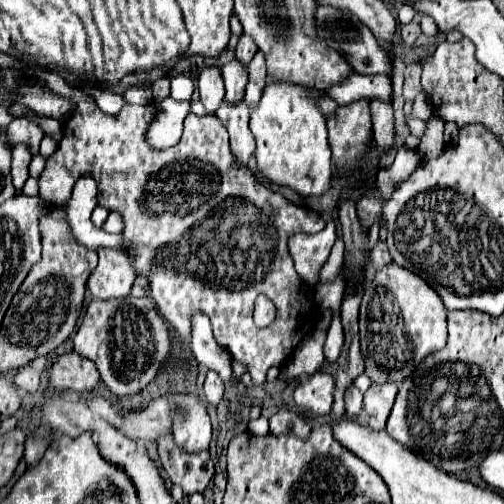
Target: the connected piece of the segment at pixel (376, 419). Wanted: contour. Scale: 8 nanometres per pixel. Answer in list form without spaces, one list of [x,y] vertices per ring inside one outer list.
[[[383,383],[383,385],[371,385],[365,393],[365,411],[369,415],[369,427],[371,429],[385,429],[387,417],[391,413],[393,401],[397,395],[397,383]]]

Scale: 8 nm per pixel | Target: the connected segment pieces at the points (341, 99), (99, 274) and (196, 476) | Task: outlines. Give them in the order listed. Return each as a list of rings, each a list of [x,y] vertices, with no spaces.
[[[349,73],[345,83],[325,89],[325,95],[337,103],[351,103],[361,99],[381,99],[391,101],[391,81],[387,75],[359,75]]]
[[[99,249],[99,265],[89,277],[89,291],[97,299],[117,299],[129,295],[137,271],[127,253],[115,249]]]
[[[171,433],[163,435],[157,441],[157,451],[159,451],[159,461],[167,471],[169,479],[175,485],[181,485],[187,495],[207,489],[215,473],[215,465],[209,457],[209,451],[199,455],[185,455],[175,445]]]

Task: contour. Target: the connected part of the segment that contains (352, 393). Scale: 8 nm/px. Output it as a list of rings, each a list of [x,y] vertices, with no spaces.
[[[347,389],[345,395],[345,405],[347,405],[347,415],[359,415],[363,409],[363,393],[359,389]]]

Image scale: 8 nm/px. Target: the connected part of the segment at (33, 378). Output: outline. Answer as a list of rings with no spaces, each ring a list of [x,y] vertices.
[[[23,367],[15,377],[15,385],[27,393],[35,393],[39,387],[39,373],[33,367]]]

